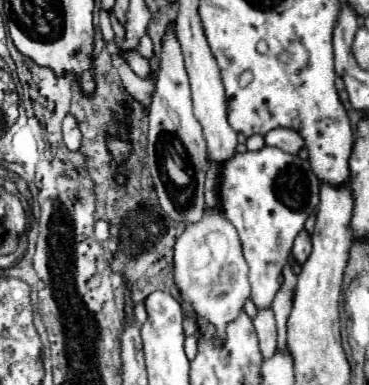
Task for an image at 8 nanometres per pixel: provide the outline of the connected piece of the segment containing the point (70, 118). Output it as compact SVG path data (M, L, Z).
M67 114L63 120L63 138L69 150L79 150L81 146L81 130L77 126L77 120L73 114Z

